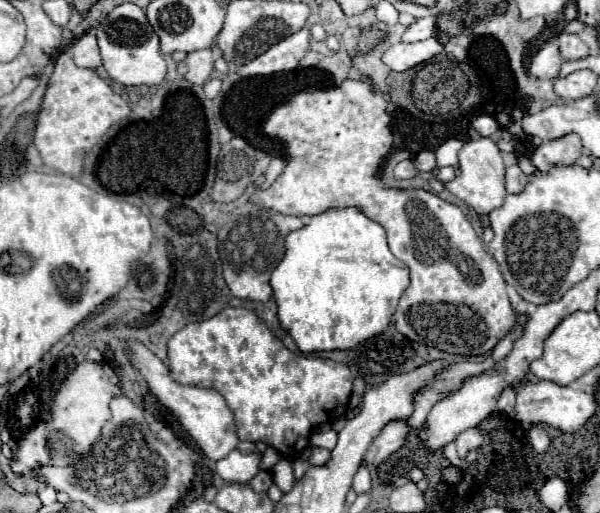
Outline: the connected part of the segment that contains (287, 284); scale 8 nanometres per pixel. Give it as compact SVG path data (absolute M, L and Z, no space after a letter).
M333 206L321 214L311 216L303 228L287 234L285 256L271 272L269 284L277 302L281 328L287 330L287 334L295 340L297 348L303 354L311 354L349 350L377 334L383 334L389 328L401 294L409 286L409 270L391 254L385 238L385 228L379 222L371 220L361 206Z

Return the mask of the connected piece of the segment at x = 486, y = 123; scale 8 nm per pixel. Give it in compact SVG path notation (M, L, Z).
M481 114L473 120L473 128L481 134L481 136L493 136L497 130L499 130L499 124L495 118L487 116L487 114Z

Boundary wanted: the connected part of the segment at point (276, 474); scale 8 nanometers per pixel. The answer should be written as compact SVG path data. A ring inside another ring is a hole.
M287 460L277 462L277 466L271 470L271 478L273 478L273 482L275 482L275 486L277 486L279 490L283 490L283 492L291 490L291 486L293 486L293 482L295 482L291 464L289 464Z

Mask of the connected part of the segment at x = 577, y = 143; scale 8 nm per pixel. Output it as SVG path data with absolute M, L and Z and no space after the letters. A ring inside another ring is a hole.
M565 134L561 138L543 142L529 160L537 170L547 170L551 164L575 164L581 154L581 138L577 134Z

